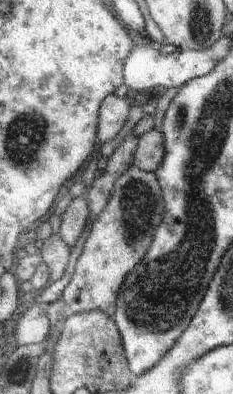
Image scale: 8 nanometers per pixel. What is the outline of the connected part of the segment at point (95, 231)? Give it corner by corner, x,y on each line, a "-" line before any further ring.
130,165
116,179
105,210
91,226
75,271
60,297
72,315
101,310
113,318
121,286
150,248
164,214
165,201
157,174

